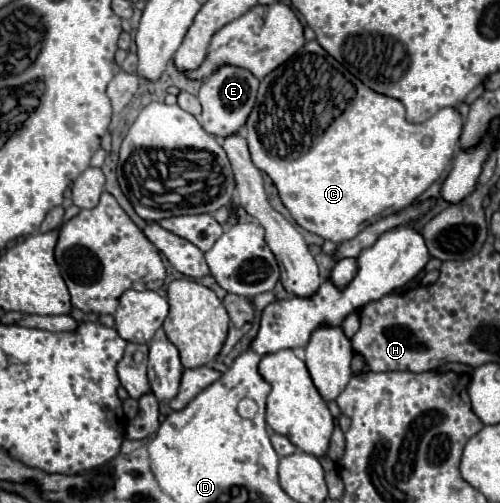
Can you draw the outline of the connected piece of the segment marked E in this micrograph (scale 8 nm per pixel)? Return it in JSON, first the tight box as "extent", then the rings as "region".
{"extent":[198,65,258,137],"region":[[[234,65],[218,67],[208,79],[204,79],[198,93],[204,121],[202,127],[218,137],[232,135],[246,123],[246,117],[250,115],[256,101],[256,91],[258,91],[258,79],[248,69],[240,69]]]}

